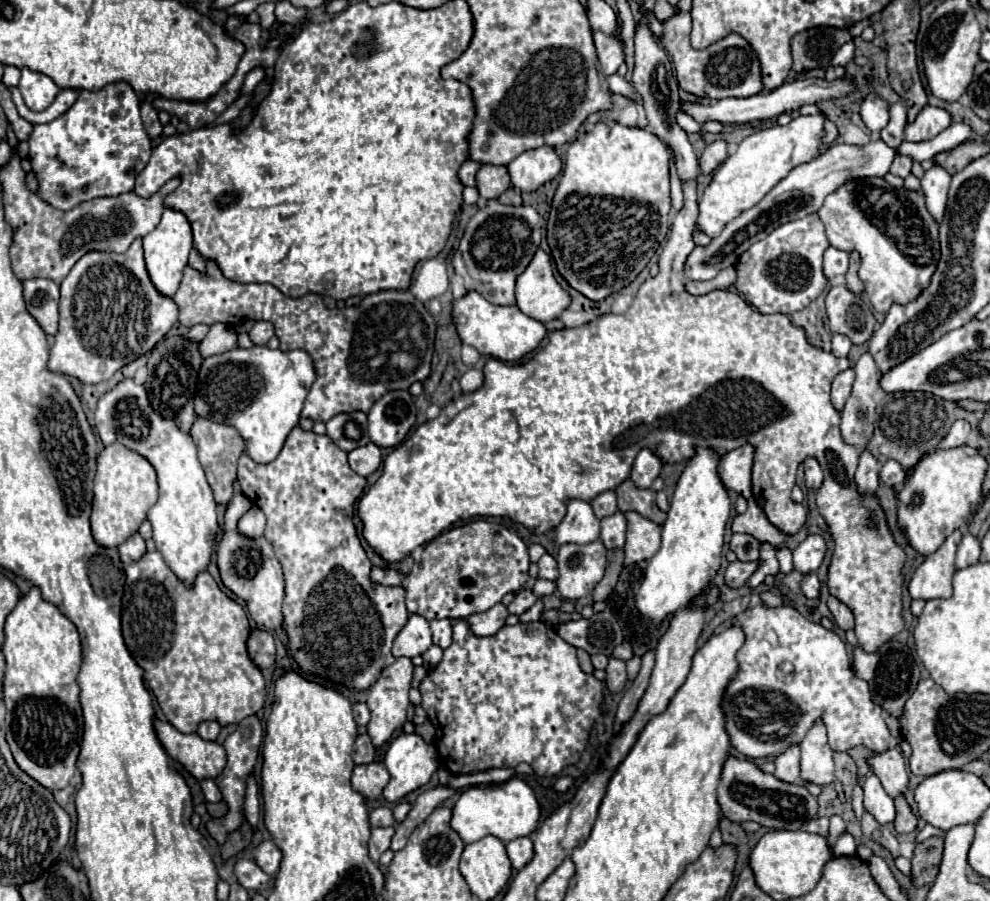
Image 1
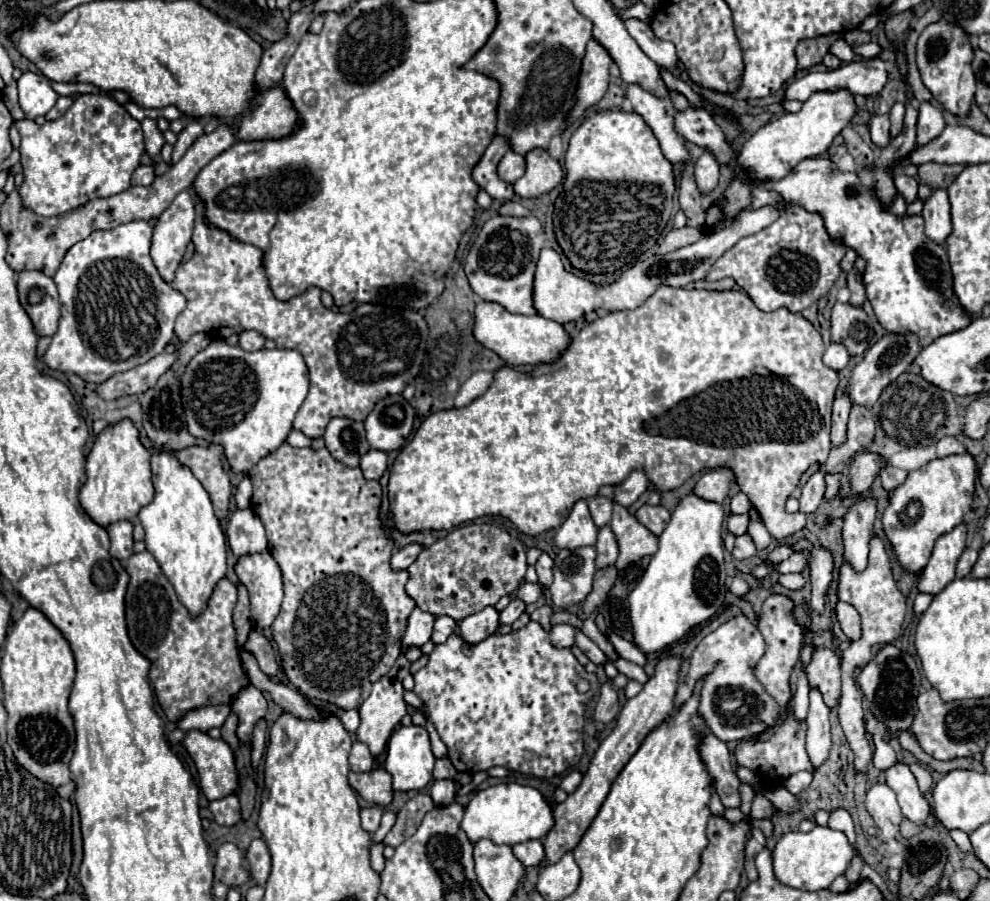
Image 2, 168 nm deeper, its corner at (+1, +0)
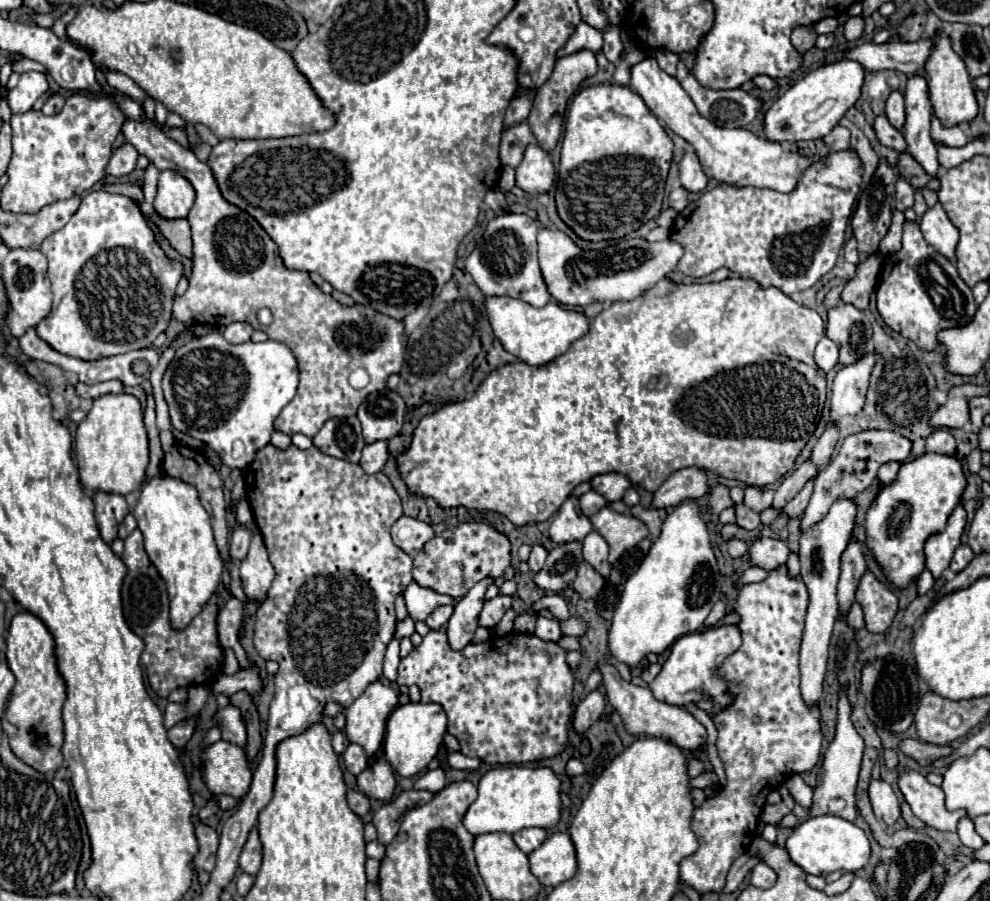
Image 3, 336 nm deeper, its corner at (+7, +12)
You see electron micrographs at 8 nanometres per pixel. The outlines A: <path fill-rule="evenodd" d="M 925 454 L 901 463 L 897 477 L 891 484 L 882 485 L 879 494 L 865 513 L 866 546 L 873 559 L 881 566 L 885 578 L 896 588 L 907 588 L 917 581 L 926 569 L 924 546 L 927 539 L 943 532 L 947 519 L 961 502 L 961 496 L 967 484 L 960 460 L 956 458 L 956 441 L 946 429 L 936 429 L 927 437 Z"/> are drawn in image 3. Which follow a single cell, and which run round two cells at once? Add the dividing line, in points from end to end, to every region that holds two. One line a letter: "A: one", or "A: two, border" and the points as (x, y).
A: two, border (926, 453), (936, 452), (955, 455)

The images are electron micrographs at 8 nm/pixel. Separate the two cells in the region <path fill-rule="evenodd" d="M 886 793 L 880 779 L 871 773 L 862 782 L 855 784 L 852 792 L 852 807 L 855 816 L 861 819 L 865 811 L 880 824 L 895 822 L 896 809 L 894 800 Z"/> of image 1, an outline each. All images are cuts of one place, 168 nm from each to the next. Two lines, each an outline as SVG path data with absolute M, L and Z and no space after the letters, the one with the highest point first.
M871 773L862 780L863 788L863 806L865 811L872 814L871 816L880 824L890 824L895 822L896 809L894 800L886 793L880 779Z
M858 781L857 784L855 784L855 787L853 788L852 792L852 807L853 812L855 813L855 816L857 816L858 819L861 819L863 814L865 814L865 809L863 806L863 788L862 788L862 782Z

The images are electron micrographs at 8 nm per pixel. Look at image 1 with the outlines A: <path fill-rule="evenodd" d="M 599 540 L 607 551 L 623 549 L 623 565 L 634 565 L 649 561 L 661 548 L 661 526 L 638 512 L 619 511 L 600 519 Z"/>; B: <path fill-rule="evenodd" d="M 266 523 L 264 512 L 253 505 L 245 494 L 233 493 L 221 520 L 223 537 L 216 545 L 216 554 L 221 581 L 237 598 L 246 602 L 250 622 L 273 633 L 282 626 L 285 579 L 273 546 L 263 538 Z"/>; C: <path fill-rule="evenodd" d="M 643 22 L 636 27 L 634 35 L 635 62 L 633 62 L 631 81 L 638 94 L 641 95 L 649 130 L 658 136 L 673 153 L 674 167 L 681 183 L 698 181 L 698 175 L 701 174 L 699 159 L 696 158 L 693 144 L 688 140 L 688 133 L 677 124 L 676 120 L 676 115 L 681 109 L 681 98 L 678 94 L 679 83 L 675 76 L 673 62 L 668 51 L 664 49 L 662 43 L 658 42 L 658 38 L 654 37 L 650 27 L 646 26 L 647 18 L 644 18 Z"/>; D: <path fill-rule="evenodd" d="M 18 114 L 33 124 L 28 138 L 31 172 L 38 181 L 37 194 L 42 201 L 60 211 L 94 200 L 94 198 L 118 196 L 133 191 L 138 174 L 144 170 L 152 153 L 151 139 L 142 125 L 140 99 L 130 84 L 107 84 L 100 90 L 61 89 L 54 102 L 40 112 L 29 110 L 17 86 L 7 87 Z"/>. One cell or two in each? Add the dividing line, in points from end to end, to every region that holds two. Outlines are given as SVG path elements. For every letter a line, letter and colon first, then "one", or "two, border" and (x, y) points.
A: two, border (623, 512), (626, 522), (623, 548)
B: two, border (252, 504), (237, 520), (236, 529), (250, 538), (262, 537)
C: one
D: two, border (79, 91), (77, 98), (60, 115), (51, 121), (35, 123), (33, 125)

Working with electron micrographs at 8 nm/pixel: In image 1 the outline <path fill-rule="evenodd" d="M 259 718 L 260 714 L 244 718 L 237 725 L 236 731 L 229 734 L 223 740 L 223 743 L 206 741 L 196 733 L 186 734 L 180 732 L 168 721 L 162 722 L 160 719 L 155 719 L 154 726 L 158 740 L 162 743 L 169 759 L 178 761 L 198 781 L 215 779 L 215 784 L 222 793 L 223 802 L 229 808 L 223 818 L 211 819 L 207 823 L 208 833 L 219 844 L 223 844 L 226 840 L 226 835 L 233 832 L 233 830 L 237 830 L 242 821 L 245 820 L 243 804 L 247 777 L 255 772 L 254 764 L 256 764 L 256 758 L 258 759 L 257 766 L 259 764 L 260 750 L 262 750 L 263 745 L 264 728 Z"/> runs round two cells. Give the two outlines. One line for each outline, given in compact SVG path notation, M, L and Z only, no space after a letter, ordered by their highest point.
M260 714L248 716L244 720L240 721L236 727L236 731L229 734L228 737L221 743L222 747L227 754L227 763L223 772L215 778L215 784L218 786L220 792L222 793L223 802L226 803L227 813L223 818L211 819L207 823L208 833L213 839L219 844L223 844L226 840L226 835L237 830L245 820L245 815L243 811L243 804L246 792L246 782L247 777L256 769L254 769L254 764L256 764L256 758L258 759L257 766L260 760L260 750L262 750L264 728L261 725Z
M155 719L154 726L169 759L178 761L196 780L215 779L223 772L227 754L221 743L180 732L168 721Z

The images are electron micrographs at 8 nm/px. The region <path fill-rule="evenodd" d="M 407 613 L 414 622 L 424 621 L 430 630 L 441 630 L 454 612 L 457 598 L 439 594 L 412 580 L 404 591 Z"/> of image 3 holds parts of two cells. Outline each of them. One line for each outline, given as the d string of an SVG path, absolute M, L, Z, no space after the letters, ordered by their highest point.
M412 580L404 591L407 613L414 622L425 621L427 616L441 605L454 605L457 598L447 594L439 594L431 588L420 586L418 582Z
M441 605L427 616L424 623L429 626L430 630L441 630L443 626L448 624L453 612L454 605Z

